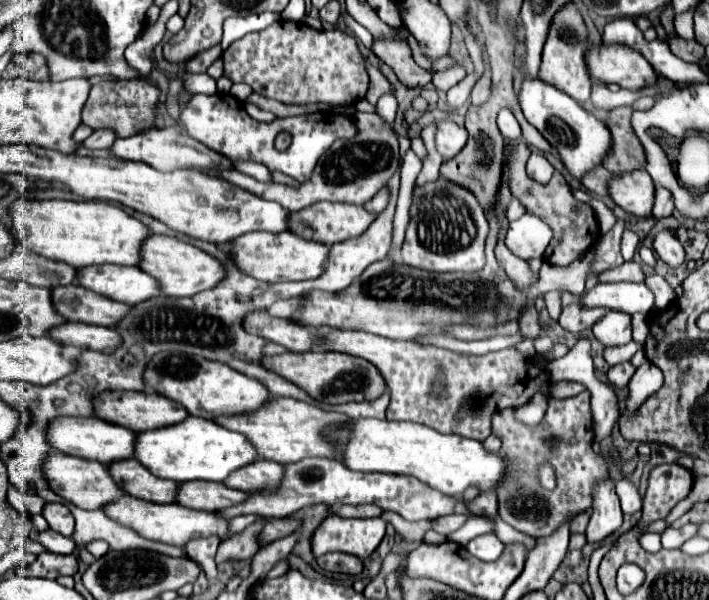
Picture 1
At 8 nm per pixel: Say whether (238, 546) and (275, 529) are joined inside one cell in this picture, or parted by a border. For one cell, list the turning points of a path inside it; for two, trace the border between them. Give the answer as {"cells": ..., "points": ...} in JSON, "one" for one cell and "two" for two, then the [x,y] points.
{"cells":"two","points":[[261,547],[257,539],[260,535],[260,532],[264,529],[267,519]]}

